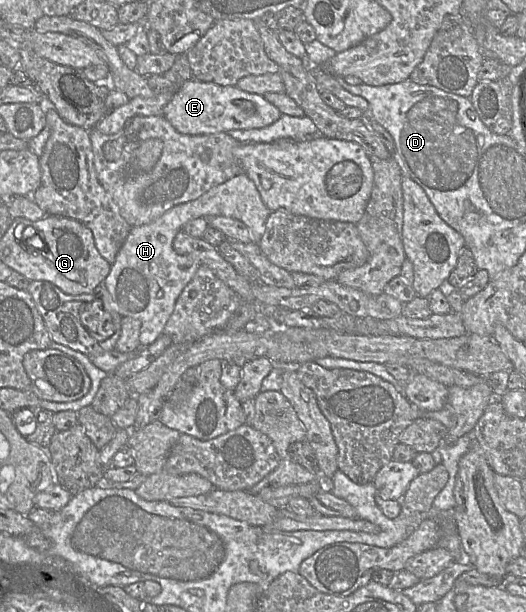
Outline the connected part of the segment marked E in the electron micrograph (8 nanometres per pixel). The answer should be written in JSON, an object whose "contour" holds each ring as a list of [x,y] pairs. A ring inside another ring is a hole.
{"contour":[[[191,79],[174,93],[163,108],[162,115],[181,134],[203,135],[264,128],[276,122],[282,113],[262,95],[245,92],[236,86]]]}

